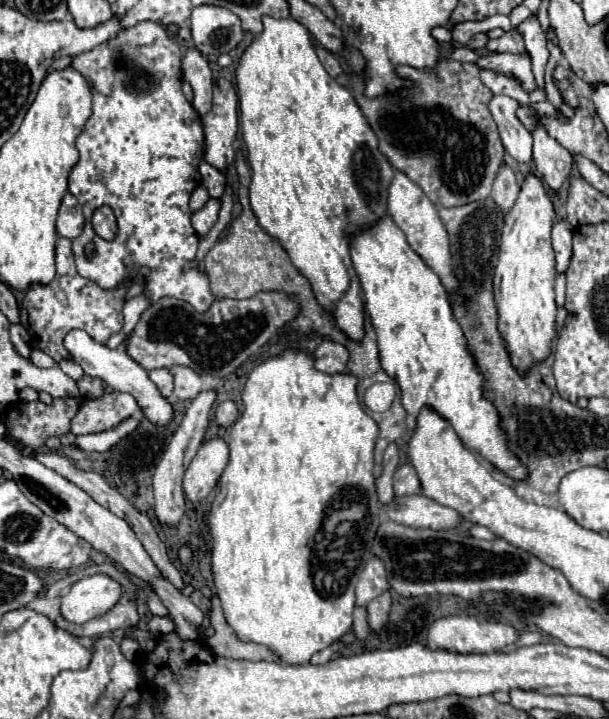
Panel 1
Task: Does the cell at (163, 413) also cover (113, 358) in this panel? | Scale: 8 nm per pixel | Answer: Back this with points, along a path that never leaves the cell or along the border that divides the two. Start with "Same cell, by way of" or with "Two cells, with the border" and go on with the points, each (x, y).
Same cell, by way of (136, 370)

